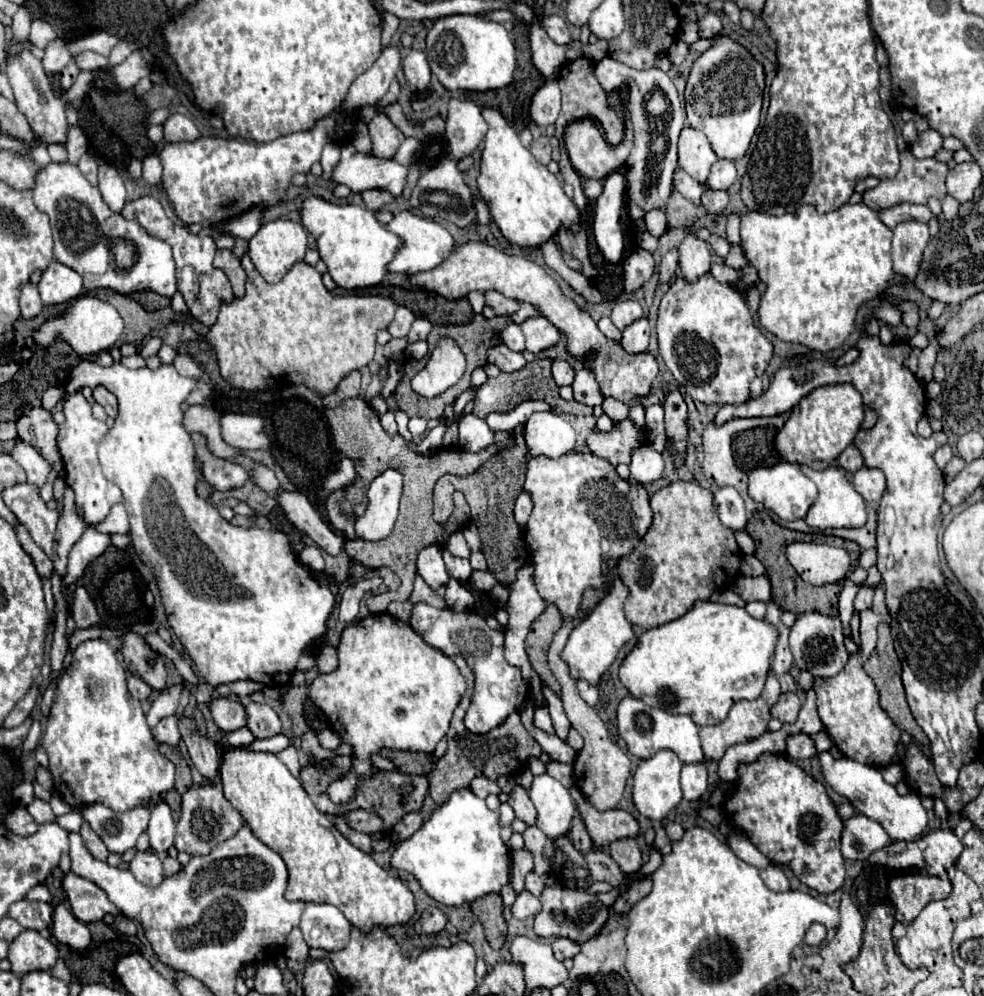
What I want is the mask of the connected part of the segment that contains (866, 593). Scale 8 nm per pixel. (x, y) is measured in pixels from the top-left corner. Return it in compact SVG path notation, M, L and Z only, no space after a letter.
M863 586L863 588L857 592L857 598L855 598L855 608L857 608L859 612L863 612L865 608L869 608L869 606L871 606L873 592L875 592L875 586Z

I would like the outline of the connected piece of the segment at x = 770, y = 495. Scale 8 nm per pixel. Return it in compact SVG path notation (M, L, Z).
M780 461L773 467L761 467L749 474L749 496L763 504L767 510L773 510L781 520L799 520L805 518L813 500L817 498L817 486L799 470L797 464Z

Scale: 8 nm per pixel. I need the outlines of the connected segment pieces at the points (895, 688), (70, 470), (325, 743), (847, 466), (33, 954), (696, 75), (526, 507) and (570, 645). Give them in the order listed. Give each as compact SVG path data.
M879 624L879 640L877 640L877 648L873 652L873 656L869 656L869 660L865 662L865 672L873 678L873 682L877 684L879 688L879 694L881 694L881 708L889 714L889 718L895 722L895 726L899 730L905 730L915 742L919 742L921 746L929 746L929 738L925 736L925 732L917 726L909 706L907 706L907 700L905 700L905 690L903 690L903 684L901 684L901 662L895 654L895 648L893 648L893 640L891 640L891 632L889 632L889 624Z
M75 392L65 400L63 412L65 412L65 422L59 426L57 446L59 446L61 456L65 460L67 484L75 490L75 506L83 512L83 520L87 524L99 524L101 520L105 520L111 506L123 500L123 494L121 494L119 486L115 486L113 482L109 482L103 476L99 460L97 460L99 440L105 436L105 432L109 428L103 420L93 418L91 404L85 400L85 396L81 392Z
M317 730L315 736L319 738L319 744L323 748L337 748L339 746L339 736L333 730Z
M851 444L847 446L841 456L837 458L837 464L843 468L843 470L849 470L849 472L857 472L861 466L863 466L863 456L861 452Z
M23 930L17 940L9 944L7 958L11 962L11 970L23 976L33 970L51 970L59 958L59 950L37 930Z
M717 38L713 46L693 64L685 88L685 108L691 128L701 130L719 158L739 160L759 126L765 76L763 66L739 44L729 38Z
M521 492L517 496L517 502L515 502L515 522L519 524L521 530L527 528L527 520L531 516L531 510L533 510L533 500L531 500L531 494L529 492Z
M615 576L609 592L601 598L601 602L593 608L593 612L569 634L561 658L567 662L573 678L585 678L589 684L599 684L603 672L613 664L621 646L633 638L631 624L623 614L623 602L627 596L629 596L627 586Z

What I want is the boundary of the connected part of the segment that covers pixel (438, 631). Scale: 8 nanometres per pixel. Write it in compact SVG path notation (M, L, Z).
M415 604L411 614L411 628L433 648L443 654L461 654L467 666L475 674L475 686L471 704L465 712L465 726L471 732L489 732L497 724L503 724L511 712L517 712L527 696L529 684L521 676L519 668L511 666L503 656L503 630L493 630L485 624L485 620L473 612L453 612L453 610L437 610L429 604Z

